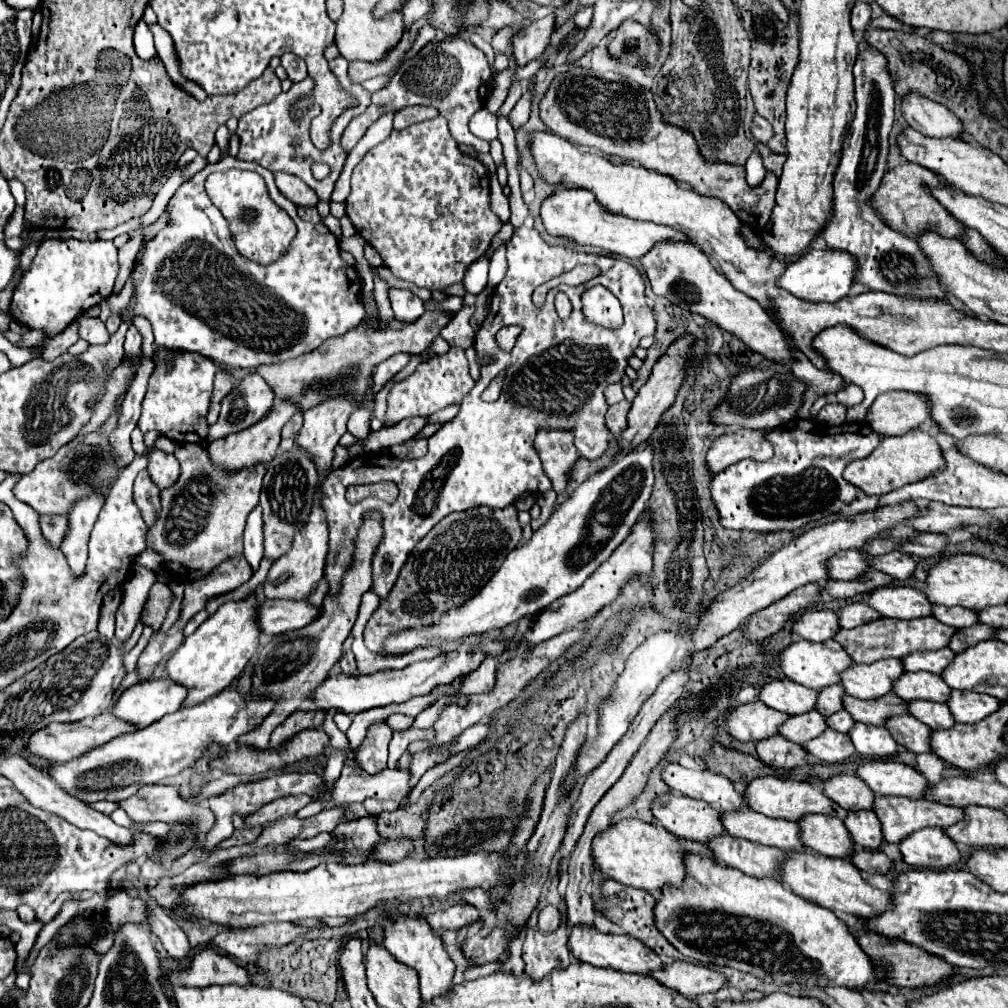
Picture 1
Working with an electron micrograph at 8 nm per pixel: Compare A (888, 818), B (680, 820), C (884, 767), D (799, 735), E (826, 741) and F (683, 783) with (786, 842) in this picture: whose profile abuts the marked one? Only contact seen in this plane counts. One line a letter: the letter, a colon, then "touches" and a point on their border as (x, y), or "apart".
A: apart
B: touches (721, 823)
C: apart
D: apart
E: apart
F: touches (733, 809)

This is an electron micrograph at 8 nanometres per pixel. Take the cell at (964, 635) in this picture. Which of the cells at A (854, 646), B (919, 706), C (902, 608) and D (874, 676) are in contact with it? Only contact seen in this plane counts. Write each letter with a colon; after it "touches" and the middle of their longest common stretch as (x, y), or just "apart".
A: touches (950, 637)
B: apart
C: apart
D: apart

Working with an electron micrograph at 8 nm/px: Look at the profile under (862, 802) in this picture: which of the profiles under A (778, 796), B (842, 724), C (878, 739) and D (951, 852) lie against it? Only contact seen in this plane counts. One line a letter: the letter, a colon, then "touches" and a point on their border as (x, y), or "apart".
A: touches (831, 799)
B: apart
C: apart
D: apart

